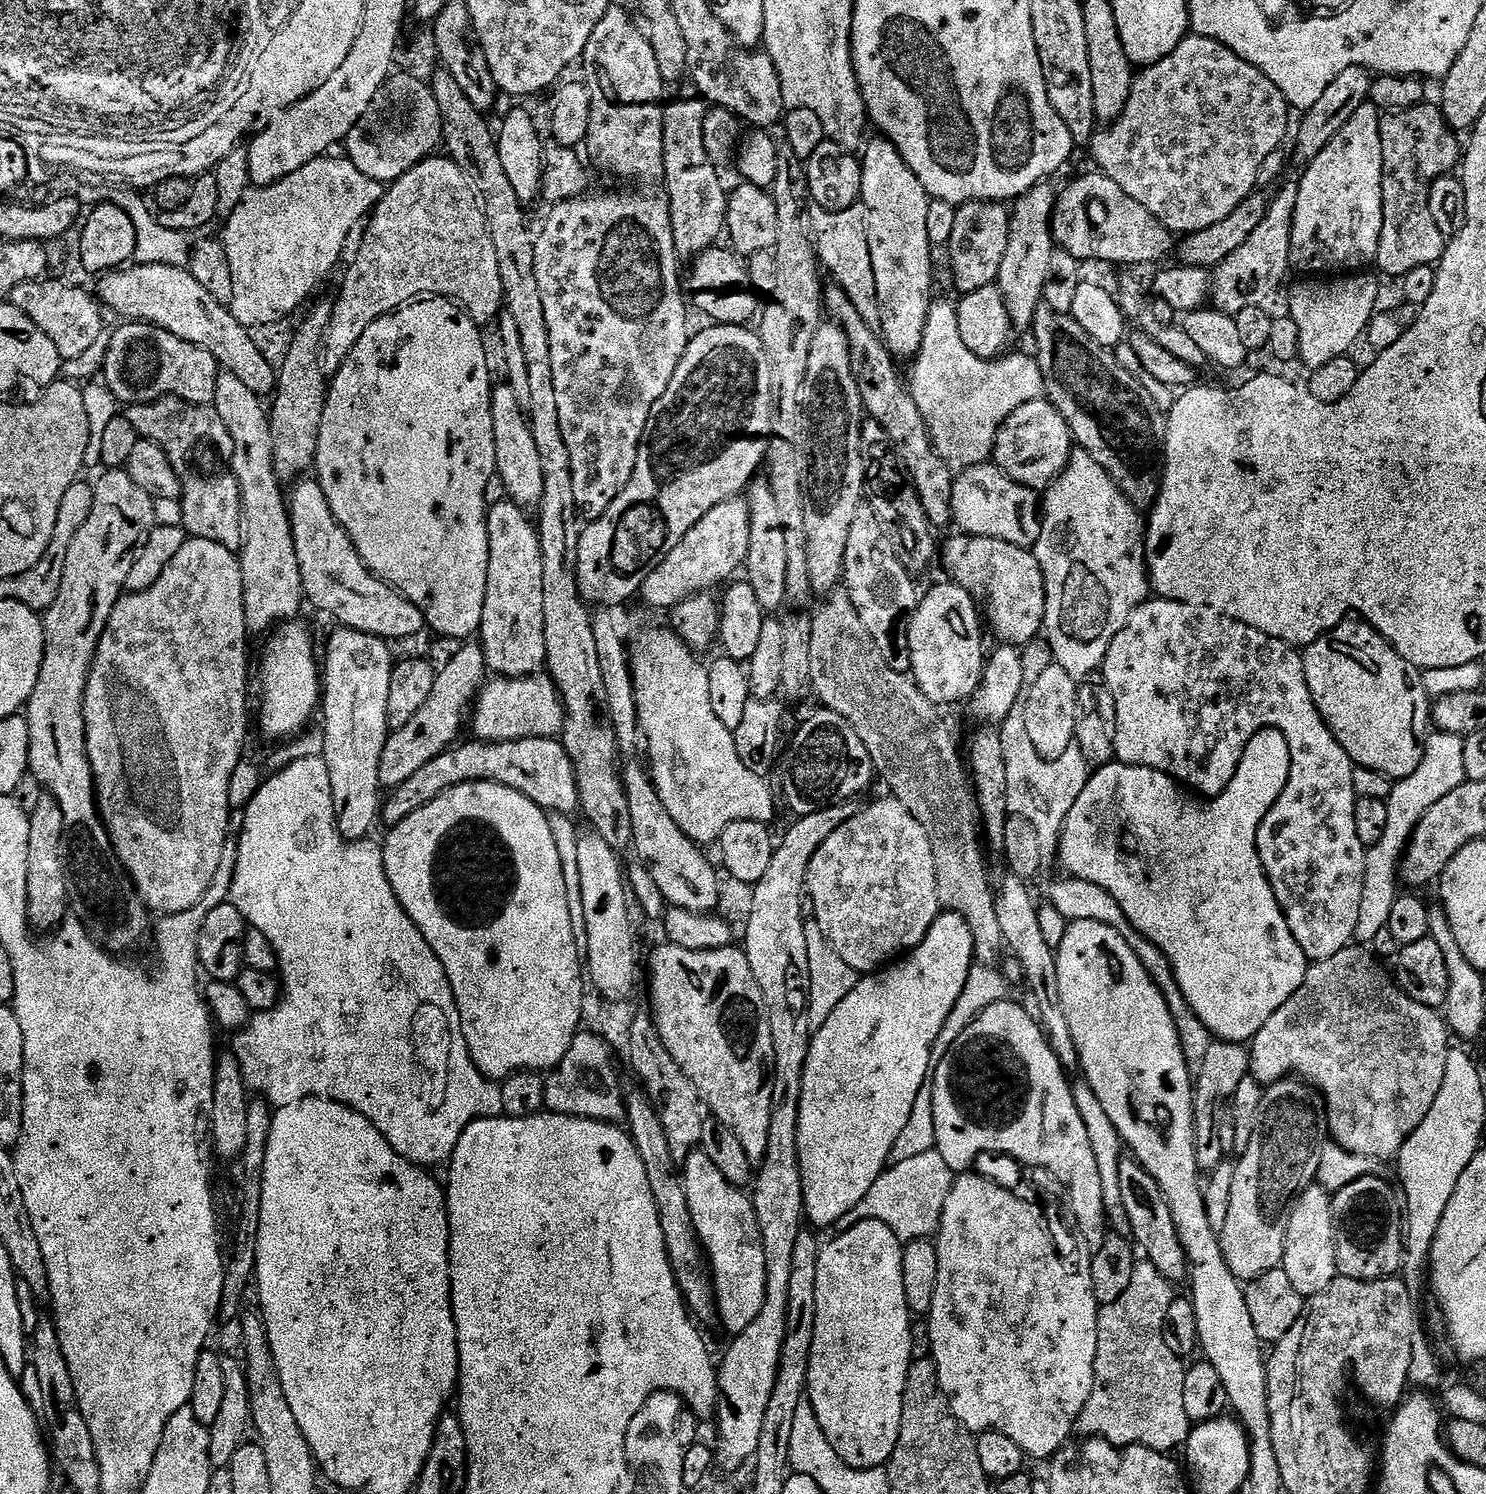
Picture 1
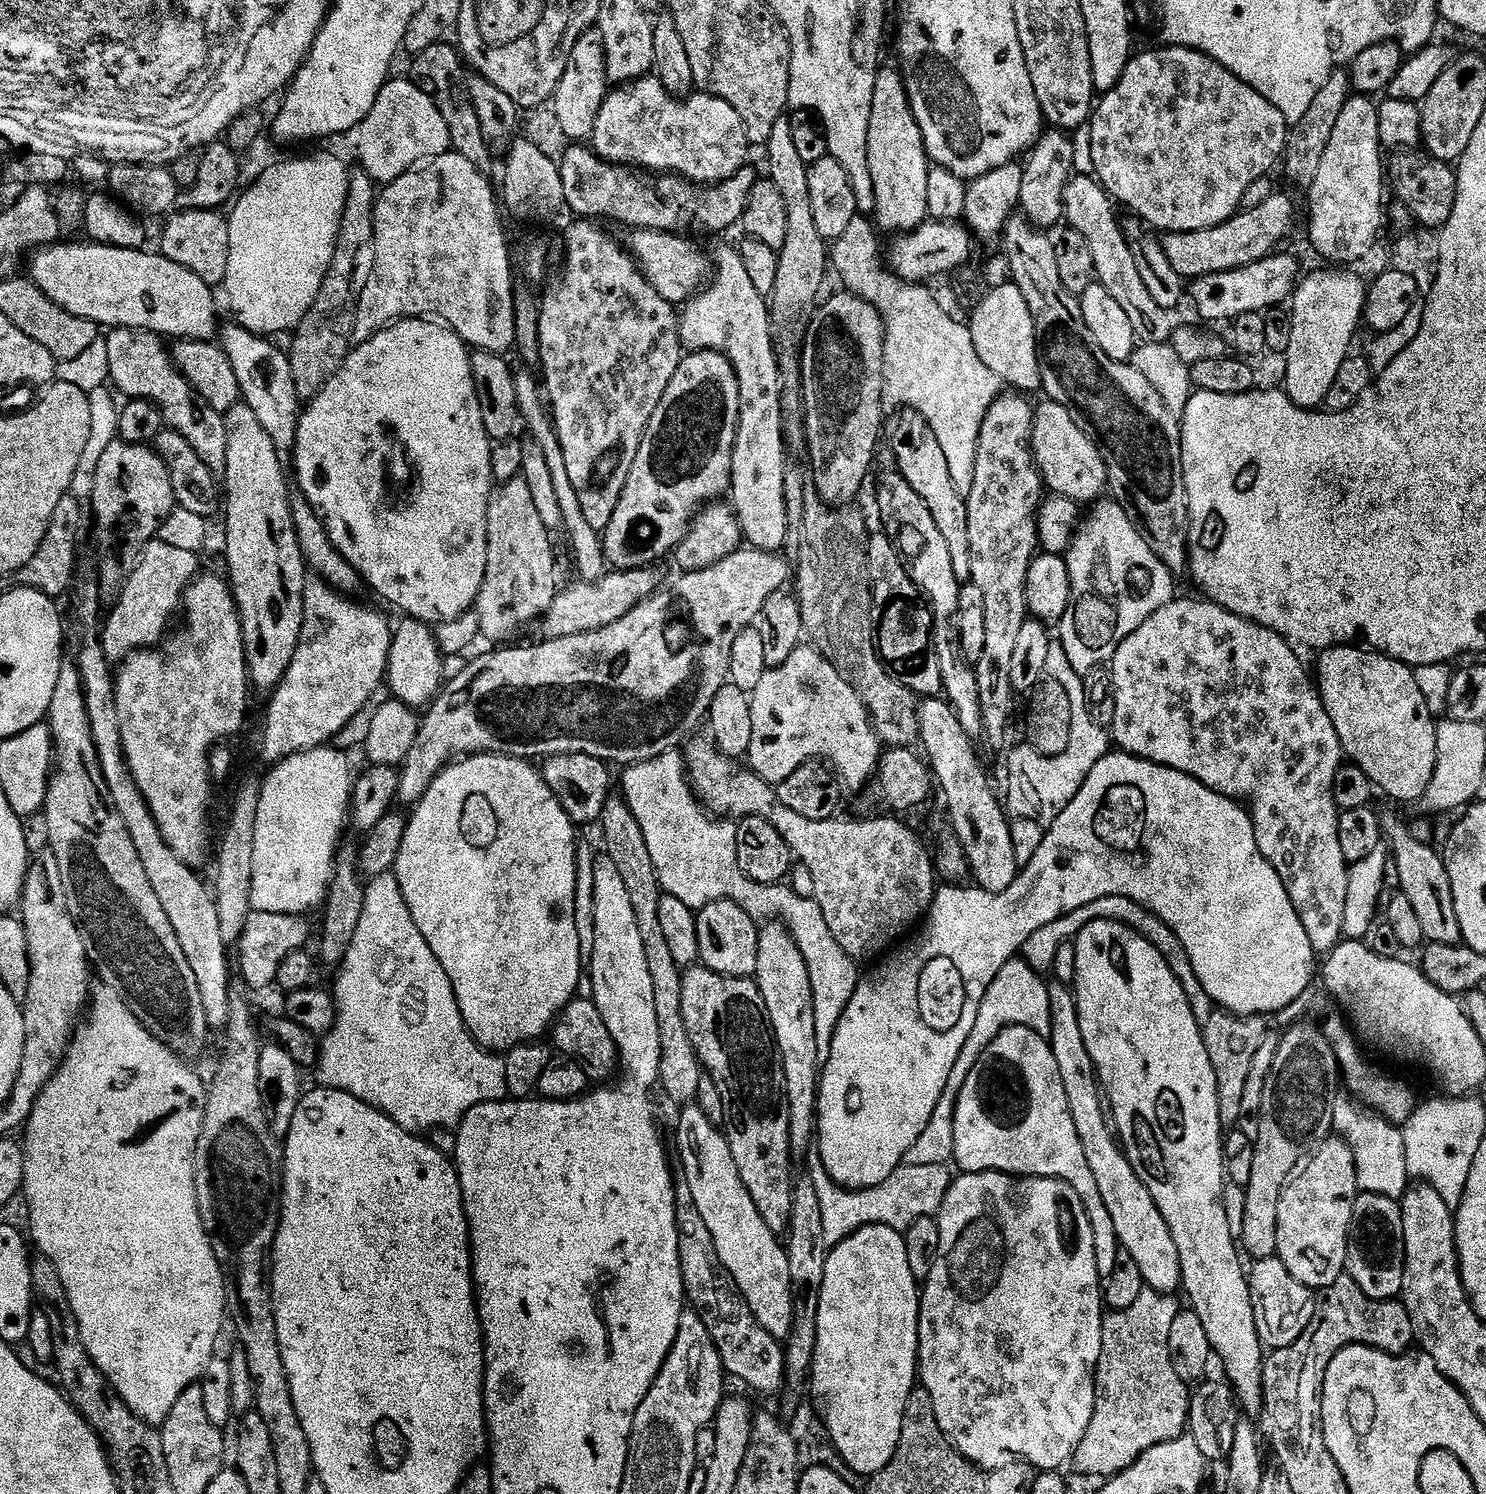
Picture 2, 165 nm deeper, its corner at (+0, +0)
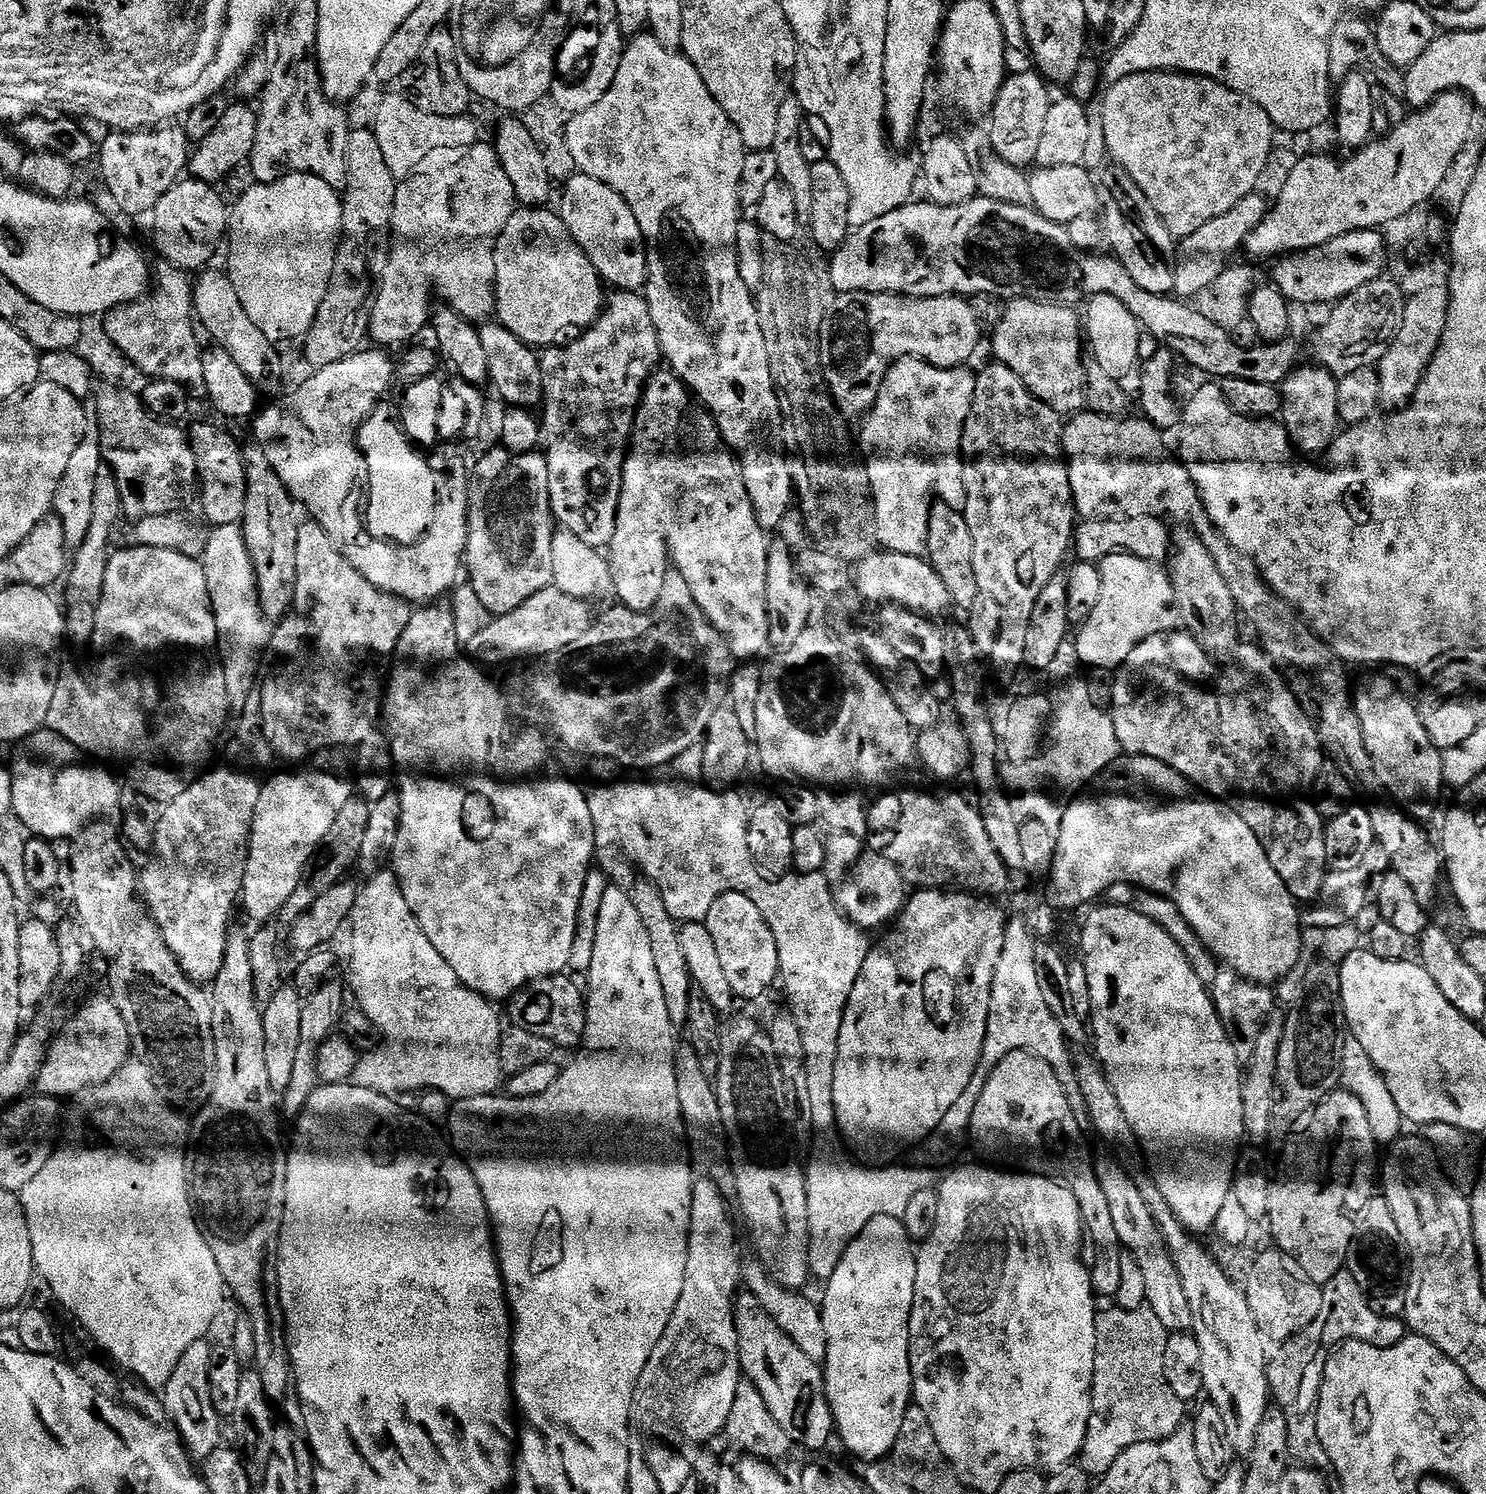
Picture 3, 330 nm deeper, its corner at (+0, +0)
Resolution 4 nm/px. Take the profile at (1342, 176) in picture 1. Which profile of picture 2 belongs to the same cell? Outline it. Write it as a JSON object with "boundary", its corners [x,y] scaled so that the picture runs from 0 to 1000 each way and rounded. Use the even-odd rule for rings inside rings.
{"boundary":[[[910,63],[907,65],[900,82],[898,84],[898,90],[892,97],[892,103],[887,113],[887,119],[884,119],[880,131],[880,161],[883,166],[896,178],[913,178],[923,169],[926,160],[929,158],[929,152],[933,150],[933,137],[931,139],[931,127],[933,130],[933,110],[929,107],[930,97],[929,85],[927,84],[927,70],[925,66],[918,63]]]}

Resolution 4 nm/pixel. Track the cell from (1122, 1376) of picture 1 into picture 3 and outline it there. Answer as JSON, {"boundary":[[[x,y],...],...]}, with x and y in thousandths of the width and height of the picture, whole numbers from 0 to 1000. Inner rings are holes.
{"boundary":[[[750,874],[746,876],[746,878],[741,878],[738,882],[735,946],[725,975],[726,982],[735,989],[745,987],[747,981],[750,981],[752,973],[755,973],[760,968],[787,963],[798,950],[797,938],[794,937],[793,933],[790,933],[790,930],[787,930],[783,919],[783,907],[787,892],[783,890],[782,885],[779,885],[777,877],[771,874],[766,877],[755,877]]]}

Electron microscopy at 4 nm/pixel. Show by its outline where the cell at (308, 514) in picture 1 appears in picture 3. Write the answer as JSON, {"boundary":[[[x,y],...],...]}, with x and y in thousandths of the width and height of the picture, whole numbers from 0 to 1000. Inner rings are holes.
{"boundary":[[[144,180],[135,181],[130,188],[130,211],[134,219],[137,219],[145,227],[145,230],[151,233],[155,240],[157,240],[159,244],[163,246],[163,250],[166,250],[166,253],[168,253],[170,257],[177,258],[182,253],[183,246],[188,244],[188,238],[186,236],[186,231],[179,226],[179,224],[176,224],[176,221],[171,218],[171,216],[168,216],[168,210],[166,210],[164,207],[156,187],[150,181]]]}

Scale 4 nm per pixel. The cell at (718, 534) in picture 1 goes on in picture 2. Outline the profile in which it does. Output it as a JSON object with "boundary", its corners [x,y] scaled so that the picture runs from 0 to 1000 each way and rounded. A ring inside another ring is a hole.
{"boundary":[[[437,379],[435,380],[412,382],[400,390],[388,390],[389,391],[385,391],[383,394],[378,393],[375,396],[374,400],[371,401],[371,404],[368,410],[365,413],[365,417],[366,417],[365,428],[375,428],[376,427],[381,427],[382,426],[401,423],[404,420],[407,420],[413,416],[416,416],[416,414],[419,414],[424,408],[427,408],[430,406],[433,402],[436,402],[441,396],[444,396],[448,386],[443,381],[443,380]]]}

